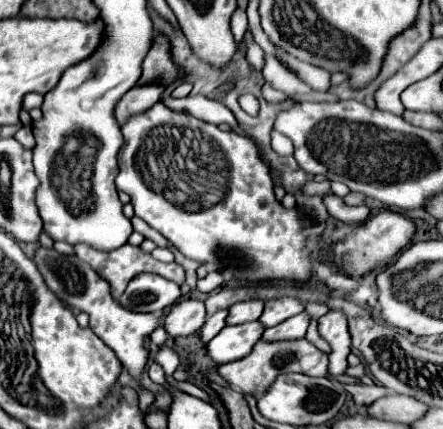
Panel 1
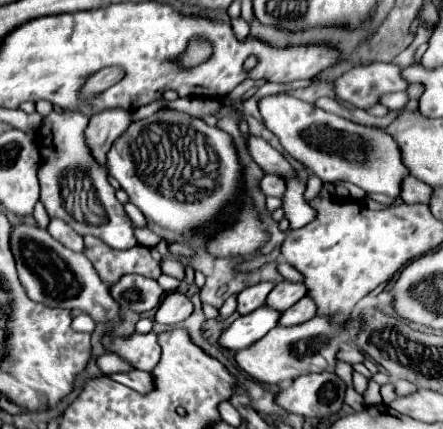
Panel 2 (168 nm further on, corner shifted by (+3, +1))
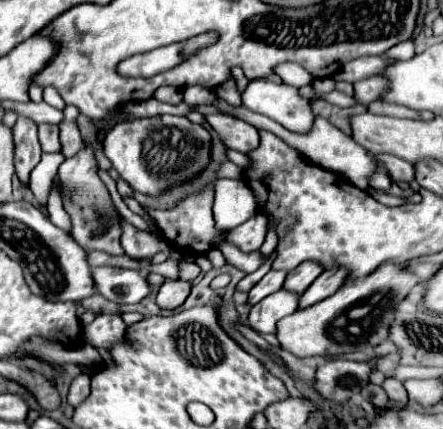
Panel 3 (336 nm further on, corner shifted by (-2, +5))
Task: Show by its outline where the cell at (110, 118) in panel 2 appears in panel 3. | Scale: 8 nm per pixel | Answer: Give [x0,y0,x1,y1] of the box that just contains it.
[58,146,124,254]

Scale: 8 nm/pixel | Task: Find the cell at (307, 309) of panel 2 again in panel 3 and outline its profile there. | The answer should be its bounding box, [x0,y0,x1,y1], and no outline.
[300,266,348,308]

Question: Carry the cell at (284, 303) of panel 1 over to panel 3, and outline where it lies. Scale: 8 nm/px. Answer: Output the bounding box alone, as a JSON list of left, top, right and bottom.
[284,262,324,294]

